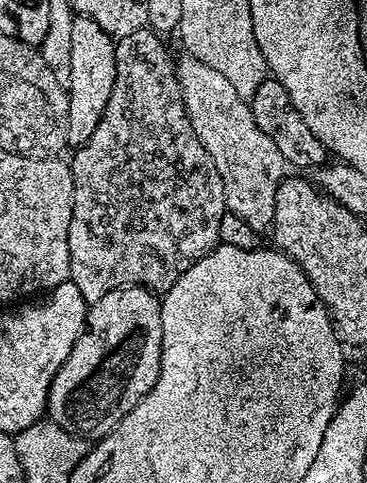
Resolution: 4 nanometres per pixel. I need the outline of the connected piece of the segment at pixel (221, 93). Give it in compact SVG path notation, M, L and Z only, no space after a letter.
M183 53L176 60L184 107L192 130L203 143L223 179L223 195L228 212L239 215L257 233L272 230L275 219L275 195L287 176L287 166L279 147L259 131L248 100L219 71L194 56Z

